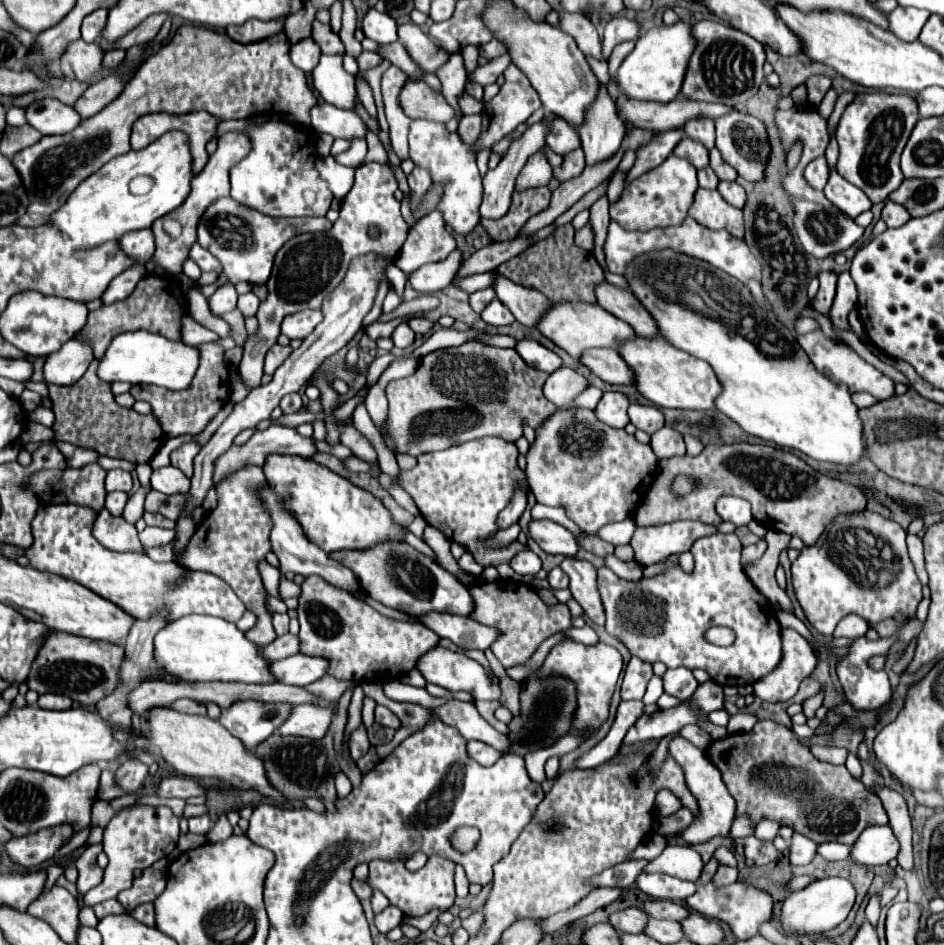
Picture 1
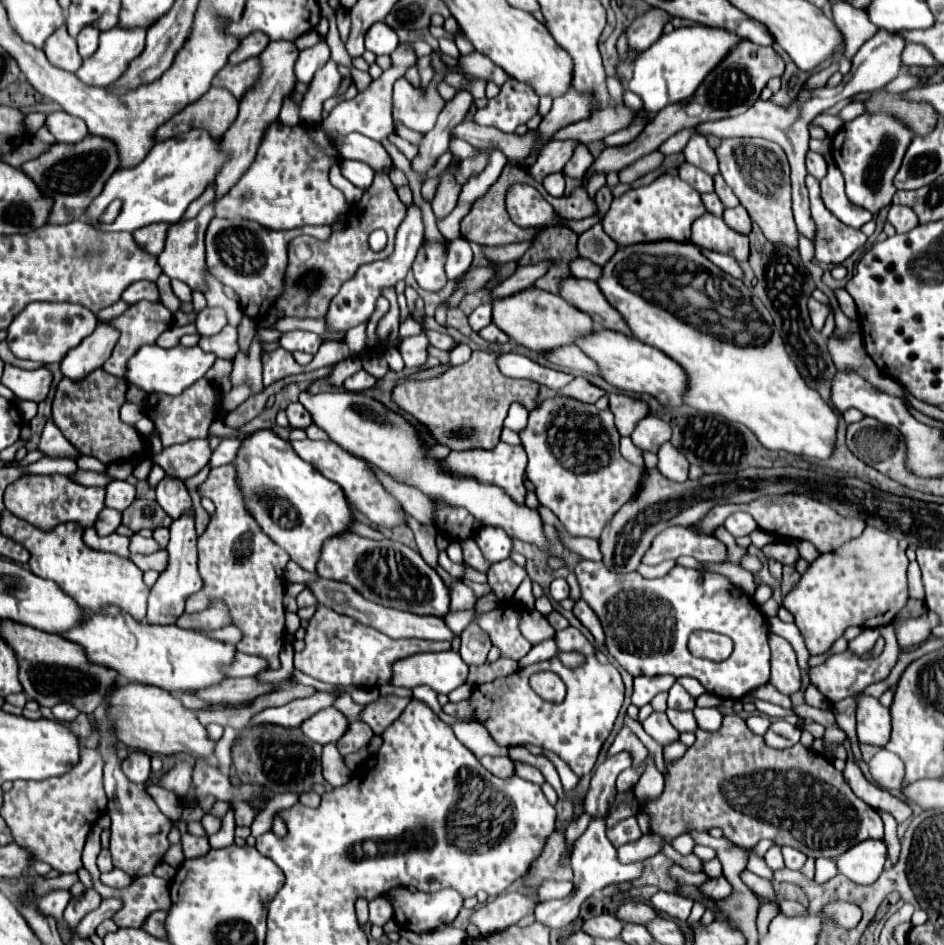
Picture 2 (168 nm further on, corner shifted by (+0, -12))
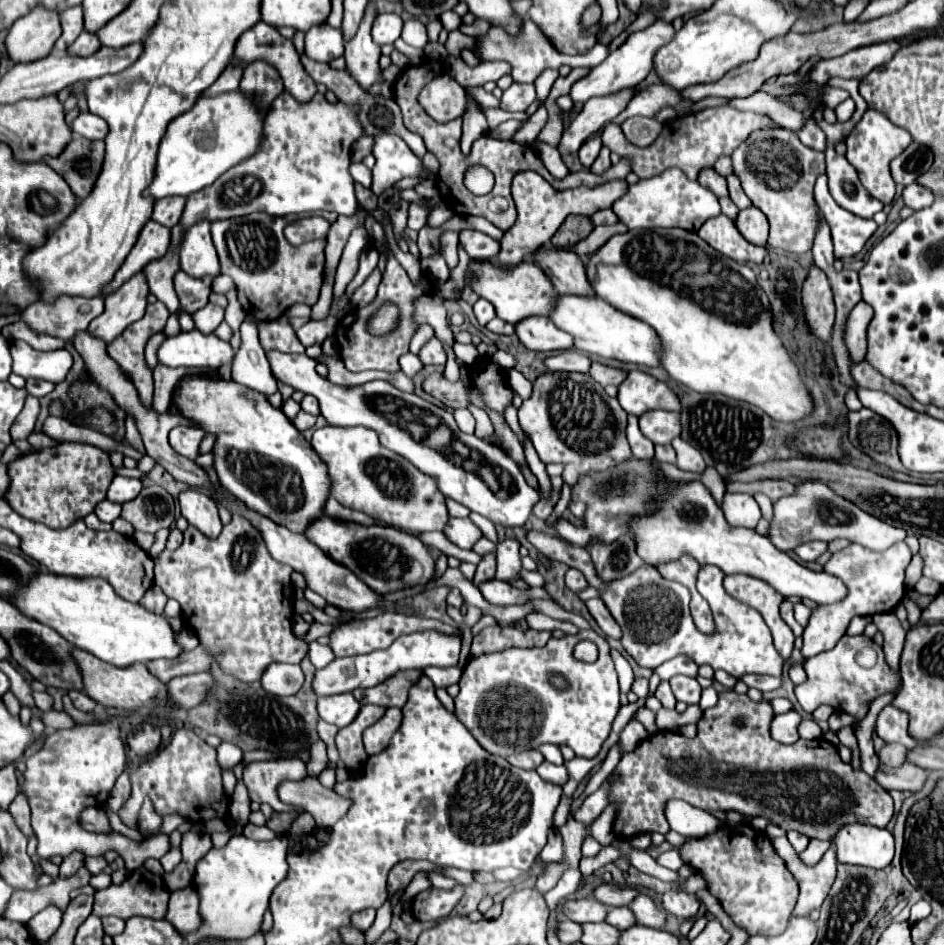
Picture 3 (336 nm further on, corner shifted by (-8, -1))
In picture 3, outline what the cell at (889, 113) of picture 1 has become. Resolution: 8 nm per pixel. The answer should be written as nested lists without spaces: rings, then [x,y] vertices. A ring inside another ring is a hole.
[[[867,110],[861,118],[861,122],[853,128],[853,132],[847,136],[847,160],[859,170],[859,178],[863,186],[869,190],[869,194],[883,204],[889,204],[895,196],[895,182],[889,174],[889,162],[899,156],[909,144],[913,142],[911,134],[903,128],[897,128],[891,124],[883,114],[875,110]]]

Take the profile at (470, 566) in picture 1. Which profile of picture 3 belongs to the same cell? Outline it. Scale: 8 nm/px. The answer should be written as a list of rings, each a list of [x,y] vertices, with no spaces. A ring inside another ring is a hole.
[[[491,580],[491,582],[483,582],[483,586],[479,586],[483,598],[491,604],[491,606],[509,606],[509,604],[525,604],[531,598],[547,598],[547,594],[543,594],[543,588],[513,588],[507,582],[499,582],[499,580]]]

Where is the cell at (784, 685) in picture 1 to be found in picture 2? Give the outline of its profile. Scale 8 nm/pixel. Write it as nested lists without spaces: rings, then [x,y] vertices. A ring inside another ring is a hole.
[[[769,635],[771,645],[771,679],[769,683],[783,695],[793,695],[803,685],[803,675],[797,665],[797,655],[791,649],[791,645],[779,637]]]

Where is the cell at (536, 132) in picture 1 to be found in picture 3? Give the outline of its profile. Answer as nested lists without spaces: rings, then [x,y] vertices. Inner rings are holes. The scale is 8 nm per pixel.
[[[655,22],[649,28],[641,30],[641,32],[633,32],[627,42],[617,48],[613,54],[609,54],[599,66],[595,66],[591,70],[591,74],[579,82],[575,82],[575,86],[571,88],[571,98],[573,102],[587,102],[593,96],[605,96],[623,88],[631,88],[637,86],[639,82],[645,80],[645,76],[651,72],[653,68],[653,58],[657,54],[657,50],[661,50],[665,44],[669,44],[675,38],[675,28],[671,22]]]

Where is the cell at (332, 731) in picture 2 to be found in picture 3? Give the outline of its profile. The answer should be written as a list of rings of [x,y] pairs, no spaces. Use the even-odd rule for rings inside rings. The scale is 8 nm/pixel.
[[[335,694],[335,696],[321,696],[317,702],[317,710],[319,716],[329,722],[335,724],[339,728],[351,724],[355,720],[355,716],[359,714],[361,704],[353,698],[353,694]]]

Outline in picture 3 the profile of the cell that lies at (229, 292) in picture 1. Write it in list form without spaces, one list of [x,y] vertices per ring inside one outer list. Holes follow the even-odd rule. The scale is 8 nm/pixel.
[[[207,304],[205,308],[201,308],[193,314],[193,322],[199,332],[211,334],[223,322],[223,308],[215,306],[215,304]]]

